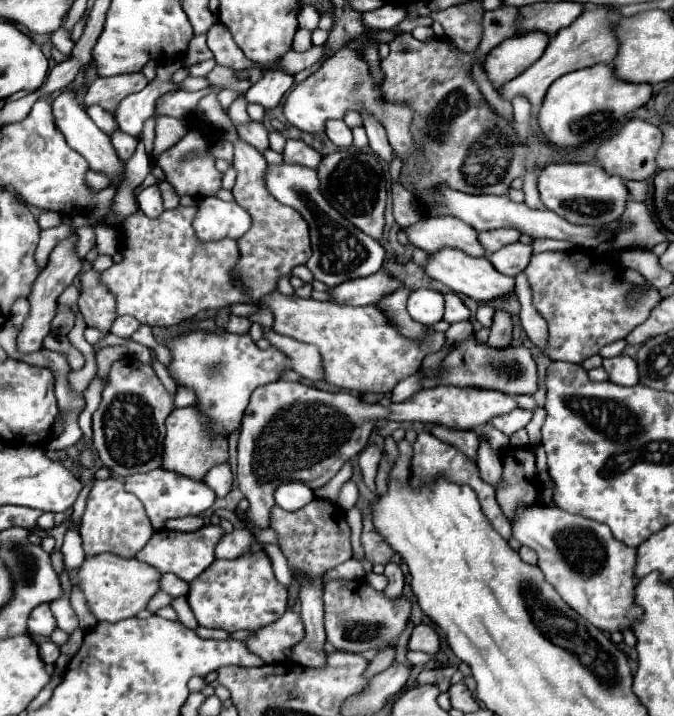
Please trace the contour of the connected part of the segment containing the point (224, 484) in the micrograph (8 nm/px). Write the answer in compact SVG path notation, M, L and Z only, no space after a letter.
M219 463L211 467L205 475L205 483L215 491L217 497L225 497L231 491L231 483L233 483L233 473L229 463Z

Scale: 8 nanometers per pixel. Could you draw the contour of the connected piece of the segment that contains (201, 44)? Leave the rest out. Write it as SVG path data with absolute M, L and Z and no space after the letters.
M206 35L193 36L188 45L188 51L184 56L183 63L186 67L200 63L213 57L207 46Z

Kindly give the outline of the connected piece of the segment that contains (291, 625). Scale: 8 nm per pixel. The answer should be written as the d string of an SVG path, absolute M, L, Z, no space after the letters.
M275 621L273 625L255 631L245 641L245 645L261 659L265 659L265 663L281 663L285 661L283 651L291 649L295 639L301 639L299 621Z

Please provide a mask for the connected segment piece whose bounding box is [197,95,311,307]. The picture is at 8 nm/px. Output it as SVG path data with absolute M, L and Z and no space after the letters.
M207 95L201 99L197 107L197 117L203 123L209 123L213 129L223 131L223 137L233 143L235 147L235 161L233 167L237 171L237 181L233 187L233 197L235 203L241 205L249 215L251 215L251 229L237 239L239 247L239 259L233 265L231 273L235 277L235 283L241 285L241 289L247 293L249 303L253 307L259 305L259 299L265 297L267 293L273 293L277 289L277 283L281 277L291 275L291 269L297 265L305 265L307 259L311 257L311 243L309 243L309 229L305 219L295 211L289 209L287 205L281 205L267 189L265 183L265 171L267 171L267 161L257 149L251 145L245 145L239 141L237 131L227 115L227 111L219 105L217 95Z

